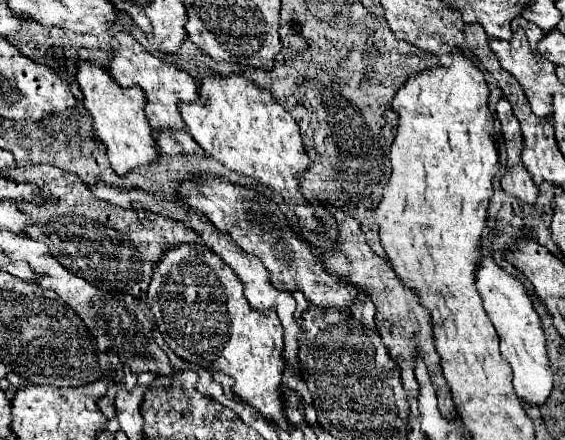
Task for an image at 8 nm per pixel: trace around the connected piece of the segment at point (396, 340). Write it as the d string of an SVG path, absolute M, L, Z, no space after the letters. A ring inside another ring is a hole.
M329 205L329 209L335 215L337 225L339 225L339 249L335 253L325 251L321 255L321 259L323 259L325 267L329 267L329 271L333 275L345 279L351 285L357 285L357 289L365 291L369 295L369 299L373 301L375 311L377 311L375 321L377 321L377 327L379 327L379 335L385 341L385 347L389 349L389 355L393 357L393 361L401 369L401 381L405 385L407 401L411 403L411 413L417 413L415 401L417 401L417 395L419 395L419 387L417 387L417 379L415 379L415 353L421 353L423 361L425 361L425 365L429 369L431 381L435 385L435 393L437 393L437 399L439 399L439 413L449 421L455 419L457 409L453 407L453 399L451 399L447 381L443 377L441 365L439 365L439 355L437 355L437 351L433 347L429 313L421 307L419 297L401 283L401 279L391 269L389 261L381 259L379 255L375 255L369 249L369 245L365 241L365 233L361 231L359 221L345 215L343 211L335 211L331 205Z

